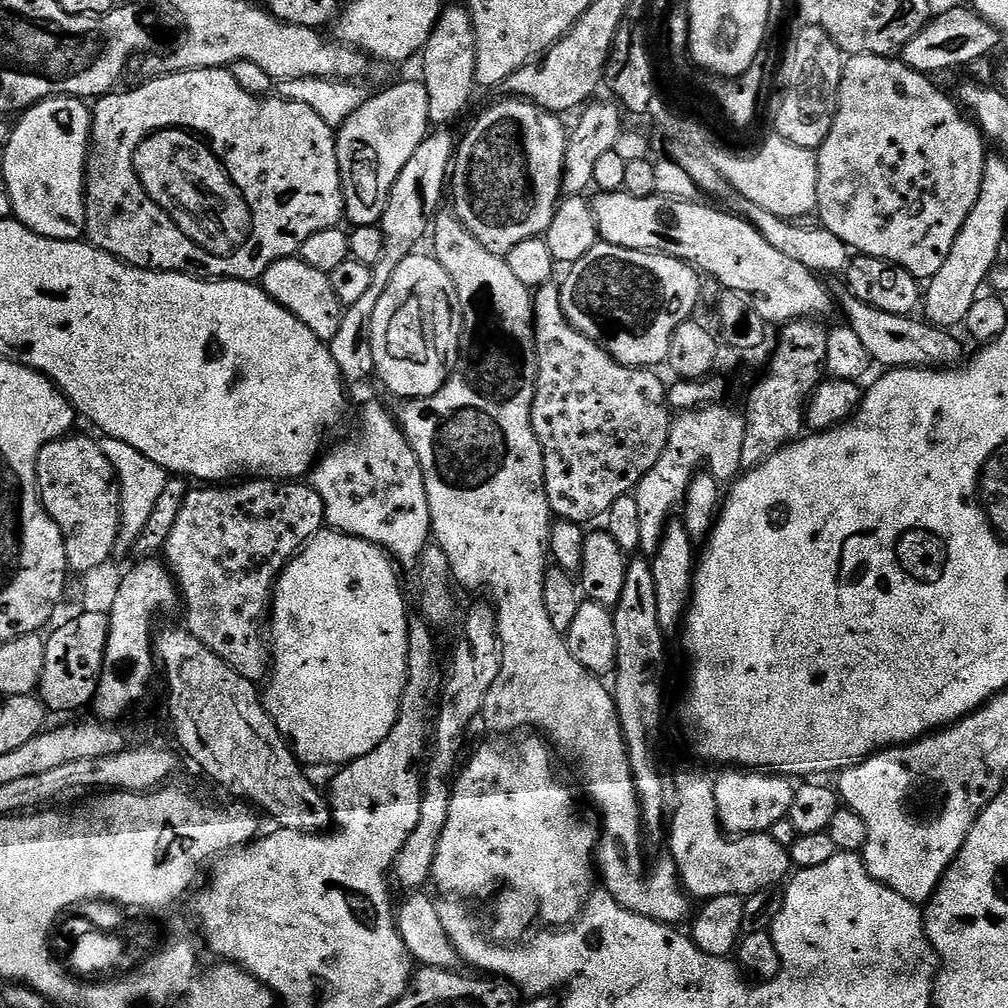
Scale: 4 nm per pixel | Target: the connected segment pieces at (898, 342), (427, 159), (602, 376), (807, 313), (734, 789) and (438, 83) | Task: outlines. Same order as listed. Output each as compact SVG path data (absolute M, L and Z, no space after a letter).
M845 294L841 300L839 297L838 304L844 307L848 315L847 327L858 334L870 360L877 365L880 363L881 369L922 367L939 370L959 365L965 359L964 348L952 337L953 333L946 328L937 328L935 324L928 323L927 319L916 320L915 315L886 314L886 310L878 310L851 294Z
M429 131L428 137L421 142L418 150L414 150L414 158L410 158L410 162L402 166L402 174L398 174L398 182L394 182L390 190L388 205L378 225L384 234L384 256L374 266L370 290L366 290L366 295L358 298L358 302L345 307L342 326L338 326L338 334L334 334L330 342L334 362L349 385L360 384L368 375L371 377L375 373L372 319L374 309L378 306L378 298L386 294L386 286L390 286L390 278L397 266L417 251L416 243L424 235L429 235L430 221L441 207L440 199L443 196L445 199L446 181L449 179L450 165L458 147L457 137L452 137L448 132L451 131Z
M555 283L535 289L532 323L536 331L538 365L532 425L544 451L546 494L553 517L584 526L587 520L607 517L614 502L629 495L640 479L654 470L654 462L662 458L674 419L668 403L668 388L655 376L655 371L619 364L605 348L579 332L562 310L560 290Z
M621 190L600 192L597 197L597 200L594 200L596 230L603 243L630 250L660 252L664 256L684 260L705 277L716 279L724 290L751 296L752 305L769 325L783 326L793 322L804 322L809 318L824 318L820 316L826 315L832 304L834 308L834 296L832 300L827 286L820 281L823 279L806 266L802 266L802 262L794 262L794 258L782 254L782 250L774 250L774 246L770 246L770 242L762 238L757 228L743 217L721 210L719 207L707 208L704 204L698 204L695 199L678 200L659 194L634 198L630 193Z
M724 770L714 780L716 817L727 835L759 836L771 833L774 822L788 819L790 806L794 806L797 785L789 777L769 774L764 770Z
M445 7L441 12L422 53L424 76L422 82L430 98L429 121L436 126L452 126L468 108L476 83L476 31L467 7Z

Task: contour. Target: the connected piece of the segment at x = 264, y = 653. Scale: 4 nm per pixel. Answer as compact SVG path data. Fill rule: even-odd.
M252 478L247 482L237 483L235 486L193 487L189 491L188 497L182 502L182 508L178 512L177 522L174 523L174 528L170 532L170 536L166 538L162 551L163 559L166 561L168 567L172 569L172 574L176 578L176 586L179 595L182 597L182 604L188 607L184 612L185 618L188 619L186 621L188 631L194 634L194 638L198 638L198 642L210 646L214 650L214 654L218 654L218 658L222 658L231 668L238 670L238 674L242 674L246 679L253 682L260 682L260 679L263 681L269 675L270 665L272 663L270 640L266 635L266 629L270 624L272 597L276 582L279 580L280 573L283 572L285 566L296 557L297 552L324 527L324 503L319 494L312 489L311 483L308 482L285 482L271 478Z

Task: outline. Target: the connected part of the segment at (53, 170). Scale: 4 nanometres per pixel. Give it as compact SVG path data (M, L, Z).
M53 96L32 108L24 109L20 120L11 125L8 144L2 149L4 172L12 216L30 231L51 240L80 240L85 235L84 178L92 139L92 113L83 99L74 96Z

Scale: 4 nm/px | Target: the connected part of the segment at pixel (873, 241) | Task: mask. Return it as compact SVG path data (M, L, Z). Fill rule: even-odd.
M874 54L850 56L844 61L844 73L838 94L838 106L834 126L830 134L826 134L826 142L816 152L816 165L818 166L818 198L816 199L816 212L820 216L819 223L834 238L842 238L844 245L853 253L862 256L873 256L889 260L891 264L902 266L910 275L921 282L932 279L942 266L946 266L946 258L950 258L950 250L954 246L954 238L958 238L958 230L970 218L970 210L974 210L974 202L978 202L978 194L982 190L984 177L985 137L979 127L962 111L961 105L952 100L935 84L935 79L929 78L925 73L915 72L907 68L899 59Z

